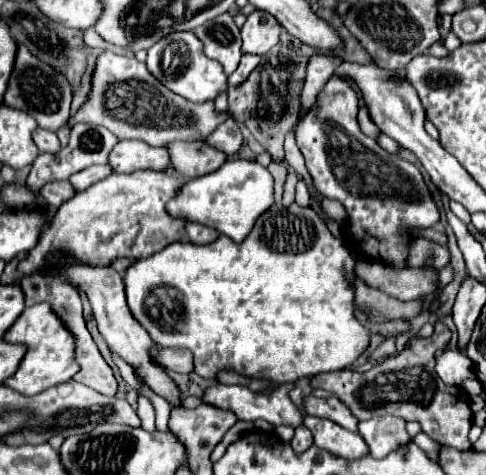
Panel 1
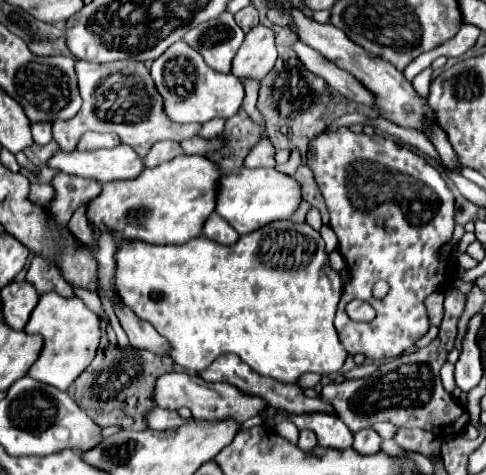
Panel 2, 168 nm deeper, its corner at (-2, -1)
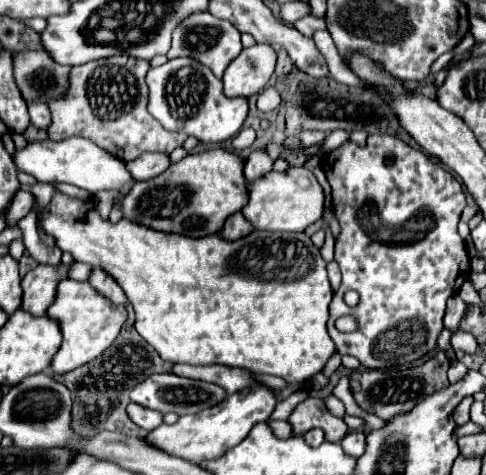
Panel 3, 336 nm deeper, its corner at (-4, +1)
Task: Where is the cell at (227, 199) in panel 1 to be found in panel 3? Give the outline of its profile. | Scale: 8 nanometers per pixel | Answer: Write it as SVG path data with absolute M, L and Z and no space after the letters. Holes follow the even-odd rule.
M288 168L286 172L272 170L264 178L248 184L248 196L248 204L242 212L258 230L304 232L324 214L324 190L308 168Z

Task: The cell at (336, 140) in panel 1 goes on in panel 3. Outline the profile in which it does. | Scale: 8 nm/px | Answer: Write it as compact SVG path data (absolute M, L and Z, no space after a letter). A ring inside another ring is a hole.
M368 136L366 146L356 146L354 142L344 142L340 148L336 148L334 152L330 152L326 156L326 162L322 166L324 166L324 172L326 172L328 182L332 186L332 198L334 198L334 204L336 204L336 218L338 218L338 222L342 226L340 238L336 240L336 262L338 262L338 266L342 270L342 286L340 286L340 290L336 292L336 296L334 296L334 300L330 304L330 318L328 318L328 334L330 334L332 342L336 344L336 350L340 354L350 354L350 356L358 358L360 364L366 366L366 368L370 368L370 370L384 370L384 368L416 362L416 360L424 358L426 354L432 354L436 350L436 340L438 340L438 336L440 336L440 332L444 328L442 316L444 316L444 310L446 310L446 300L450 296L454 296L460 290L460 286L470 276L470 258L468 258L464 240L460 238L460 234L456 230L460 214L462 214L462 210L466 206L466 192L464 192L462 184L448 170L444 170L442 166L438 166L434 160L430 160L424 152L408 146L406 142L402 142L402 140L394 138L394 136ZM386 154L394 154L394 158L396 158L396 162L394 162L392 168L384 166L384 156ZM348 290L356 290L360 294L360 302L356 306L346 306L346 302L344 302L342 296ZM344 314L350 314L350 316L354 316L358 320L360 328L356 332L342 334L342 332L338 332L334 328L336 318L340 318ZM406 320L418 320L418 322L422 322L422 328L396 328L396 326L400 326Z

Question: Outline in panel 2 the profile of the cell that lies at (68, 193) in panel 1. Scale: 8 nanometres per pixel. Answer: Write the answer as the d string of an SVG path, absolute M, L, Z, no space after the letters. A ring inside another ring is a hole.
M32 184L30 186L30 200L38 202L42 206L48 206L50 200L54 200L52 184Z

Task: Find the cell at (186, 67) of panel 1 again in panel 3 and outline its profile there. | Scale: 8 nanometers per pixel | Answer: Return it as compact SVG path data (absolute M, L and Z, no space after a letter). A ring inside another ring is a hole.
M174 58L158 68L150 68L146 84L148 112L168 132L184 132L202 144L222 144L234 138L248 114L248 102L244 102L244 98L224 98L222 80L194 58Z

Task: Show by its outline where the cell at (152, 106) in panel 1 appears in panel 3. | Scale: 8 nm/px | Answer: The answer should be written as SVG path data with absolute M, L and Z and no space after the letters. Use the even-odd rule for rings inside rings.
M126 54L100 58L86 66L72 68L68 74L66 94L60 100L48 102L52 112L52 122L46 128L48 138L64 140L68 136L86 136L124 162L130 162L144 152L170 154L168 132L148 114L146 108L148 88L144 78L148 70L148 60L138 60Z

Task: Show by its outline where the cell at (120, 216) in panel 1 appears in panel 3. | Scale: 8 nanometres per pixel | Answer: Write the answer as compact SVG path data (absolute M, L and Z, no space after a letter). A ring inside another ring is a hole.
M214 148L200 154L188 154L156 178L134 182L120 206L124 216L132 222L152 226L154 230L202 238L218 234L226 218L240 212L246 202L248 190L242 158L224 148Z

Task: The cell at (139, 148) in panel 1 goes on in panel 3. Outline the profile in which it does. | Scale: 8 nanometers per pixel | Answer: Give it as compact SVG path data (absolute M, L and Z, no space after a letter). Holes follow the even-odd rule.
M72 136L60 142L54 142L50 138L34 140L34 142L28 142L26 148L16 150L12 160L20 172L34 176L36 182L46 182L46 184L64 182L64 184L72 184L82 190L88 190L90 194L96 194L100 190L122 190L130 182L126 164L120 162L118 158L112 158L110 154L104 154L100 146L96 146L84 136L82 138Z

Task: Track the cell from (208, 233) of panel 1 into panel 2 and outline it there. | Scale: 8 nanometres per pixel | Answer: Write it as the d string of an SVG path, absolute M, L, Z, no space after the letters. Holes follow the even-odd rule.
M212 214L204 226L202 226L202 236L218 242L218 244L236 244L238 240L238 232L234 232L234 228L230 228L230 224L226 224L226 220L222 220L218 214Z

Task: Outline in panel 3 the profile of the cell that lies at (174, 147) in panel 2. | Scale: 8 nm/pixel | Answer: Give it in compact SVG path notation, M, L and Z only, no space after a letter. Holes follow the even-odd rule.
M142 154L140 158L128 162L126 170L130 172L132 180L142 182L142 180L150 180L150 178L162 174L168 166L170 166L170 162L168 162L168 156L164 156L164 154Z

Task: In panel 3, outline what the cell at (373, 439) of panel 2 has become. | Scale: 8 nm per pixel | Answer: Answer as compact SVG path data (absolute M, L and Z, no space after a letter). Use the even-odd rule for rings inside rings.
M354 430L354 432L348 432L344 438L342 438L342 448L348 456L352 458L360 458L360 454L364 454L364 446L366 446L366 436L362 430Z

